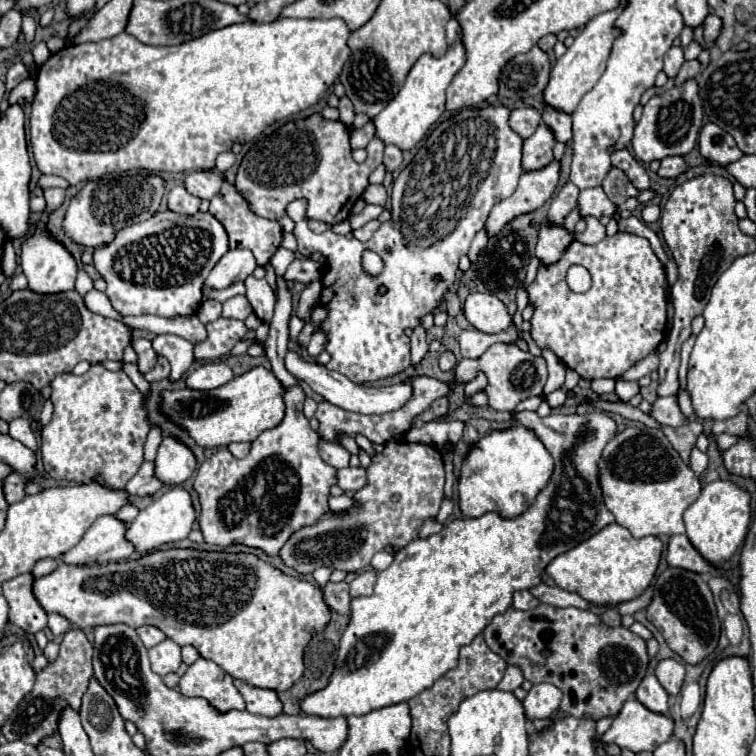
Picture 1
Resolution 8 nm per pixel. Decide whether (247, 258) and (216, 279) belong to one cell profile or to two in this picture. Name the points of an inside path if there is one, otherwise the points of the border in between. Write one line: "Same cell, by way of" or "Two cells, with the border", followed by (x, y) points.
Same cell, by way of (232, 268)

